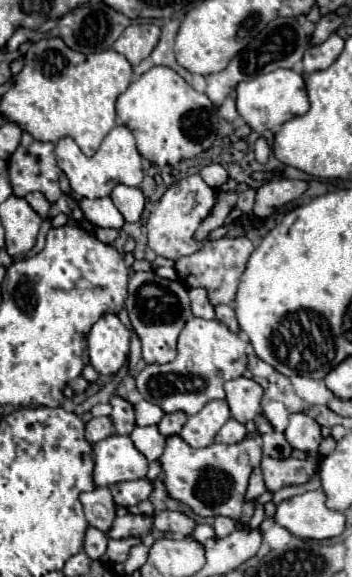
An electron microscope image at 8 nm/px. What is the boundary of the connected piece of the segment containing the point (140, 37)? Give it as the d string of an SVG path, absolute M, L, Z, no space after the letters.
M153 23L129 25L121 33L121 37L115 41L113 49L117 53L125 55L131 65L137 65L145 57L149 57L149 53L155 49L155 45L159 41L159 35L161 35L161 29Z

